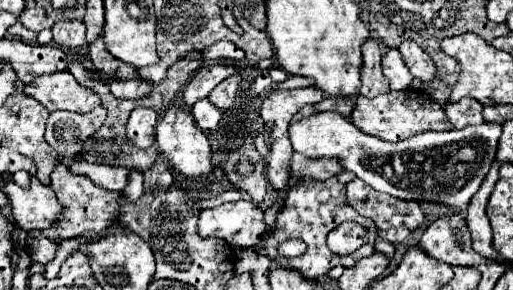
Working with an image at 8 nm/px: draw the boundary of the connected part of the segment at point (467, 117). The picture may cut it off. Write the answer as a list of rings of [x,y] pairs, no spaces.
[[[463,97],[455,103],[445,103],[445,115],[453,123],[455,129],[463,129],[467,125],[479,125],[483,121],[483,105],[479,101],[473,101],[473,97]]]

